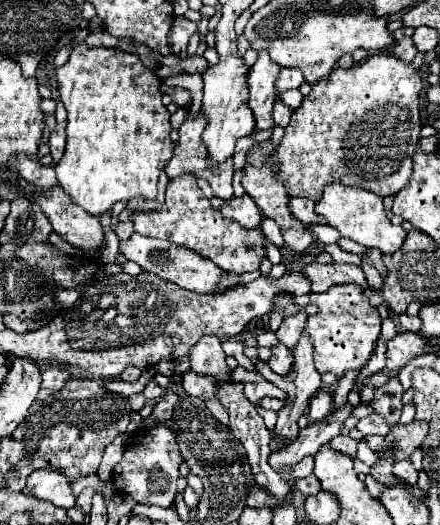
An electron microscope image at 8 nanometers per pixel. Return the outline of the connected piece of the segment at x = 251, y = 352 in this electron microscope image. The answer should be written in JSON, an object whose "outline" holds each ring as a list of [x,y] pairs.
{"outline":[[[307,333],[301,335],[299,343],[297,343],[295,349],[293,349],[295,369],[293,369],[289,375],[285,375],[285,377],[281,377],[281,375],[277,375],[277,373],[271,373],[271,369],[267,367],[267,363],[257,357],[257,347],[245,347],[245,355],[253,361],[255,369],[257,369],[267,381],[275,383],[279,389],[283,389],[283,391],[287,393],[287,405],[279,411],[277,431],[275,431],[275,435],[277,435],[279,439],[283,439],[283,445],[281,445],[281,447],[287,447],[287,443],[295,441],[295,435],[299,435],[297,421],[299,421],[299,417],[305,413],[305,409],[309,407],[309,401],[313,399],[313,395],[315,395],[315,393],[319,391],[319,387],[321,387],[321,375],[319,375],[319,371],[313,367],[313,347],[311,347],[311,339],[307,339]]]}

